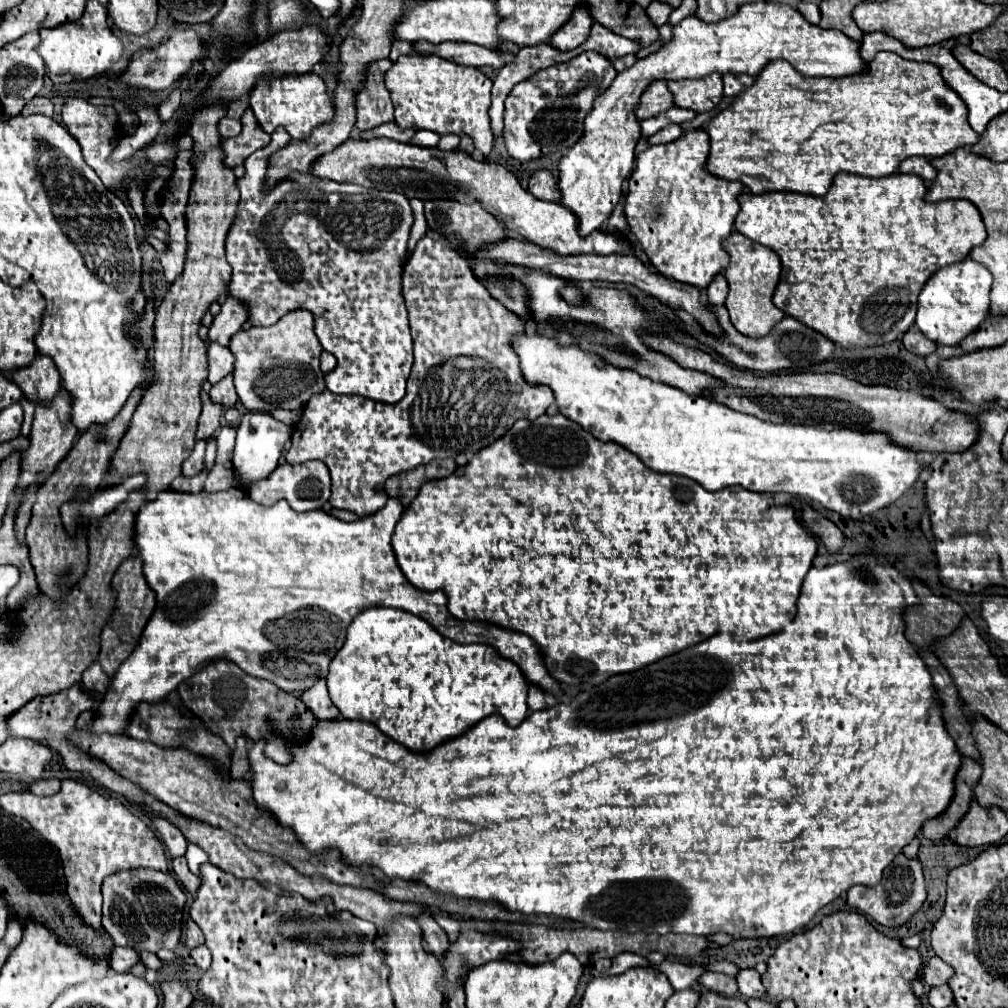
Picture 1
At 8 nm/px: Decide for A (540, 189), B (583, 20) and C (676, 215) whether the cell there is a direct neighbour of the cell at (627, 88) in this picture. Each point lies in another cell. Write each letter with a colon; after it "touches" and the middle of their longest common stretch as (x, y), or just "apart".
A: touches (559, 190)
B: apart
C: touches (630, 175)

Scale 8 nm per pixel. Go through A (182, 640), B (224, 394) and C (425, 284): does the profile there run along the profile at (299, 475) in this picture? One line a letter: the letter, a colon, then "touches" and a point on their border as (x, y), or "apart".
A: touches (277, 501)
B: apart
C: touches (326, 467)

